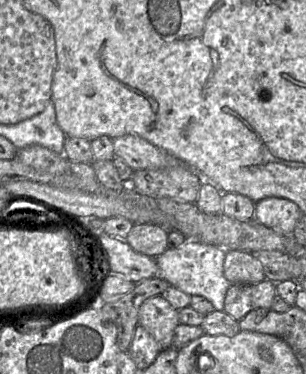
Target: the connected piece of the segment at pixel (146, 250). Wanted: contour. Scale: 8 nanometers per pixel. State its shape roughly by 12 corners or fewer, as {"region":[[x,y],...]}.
{"region":[[134,224],[126,242],[156,258],[167,250],[168,232],[156,224]]}

